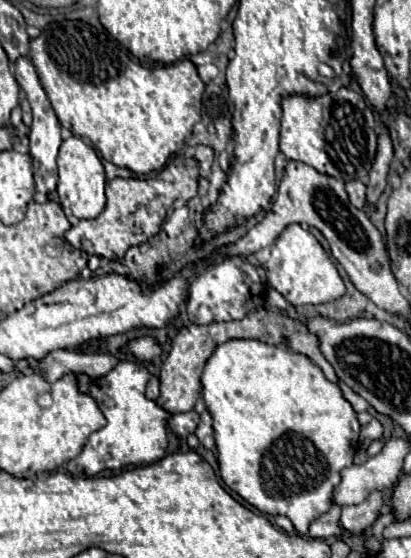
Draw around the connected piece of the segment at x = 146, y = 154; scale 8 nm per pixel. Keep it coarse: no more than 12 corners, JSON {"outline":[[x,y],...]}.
{"outline":[[91,24],[29,58],[61,126],[135,174],[201,120],[187,58],[143,68]]}

